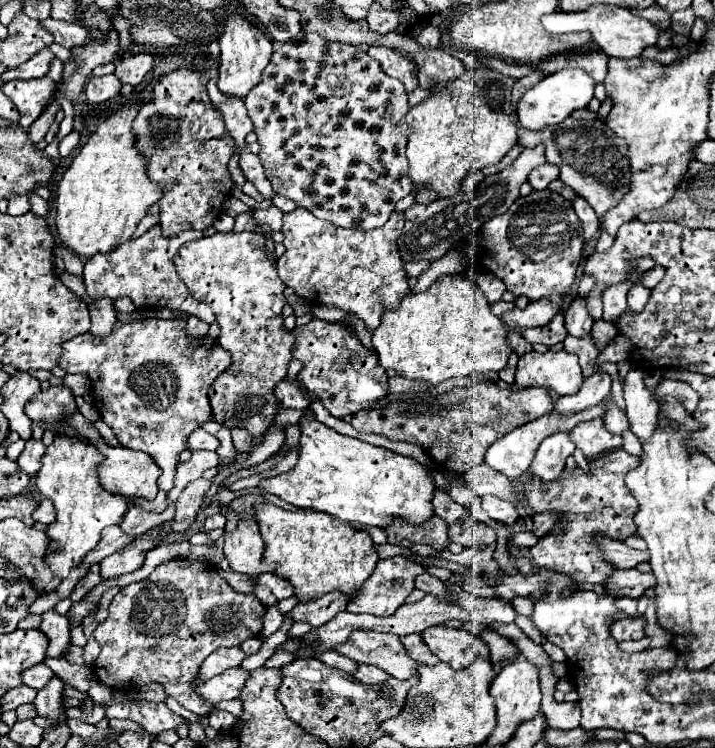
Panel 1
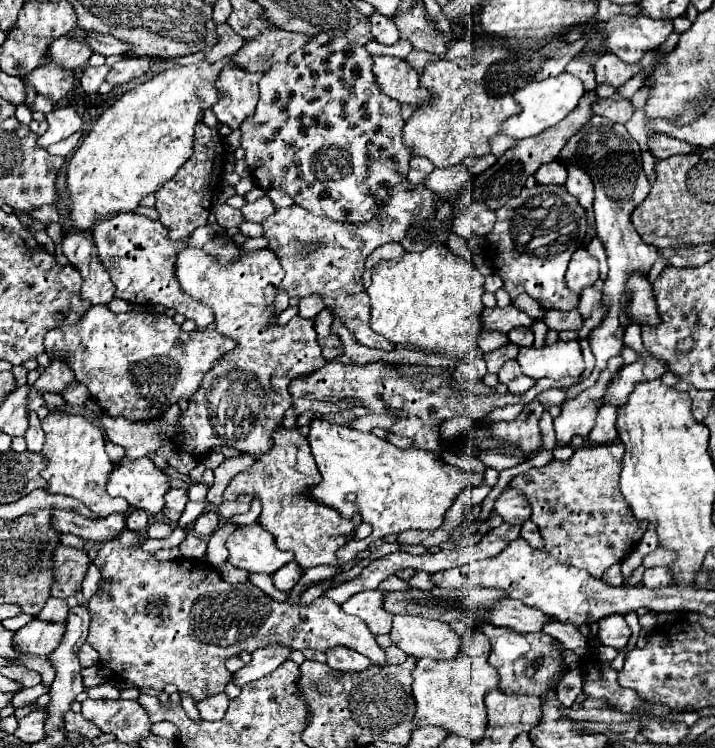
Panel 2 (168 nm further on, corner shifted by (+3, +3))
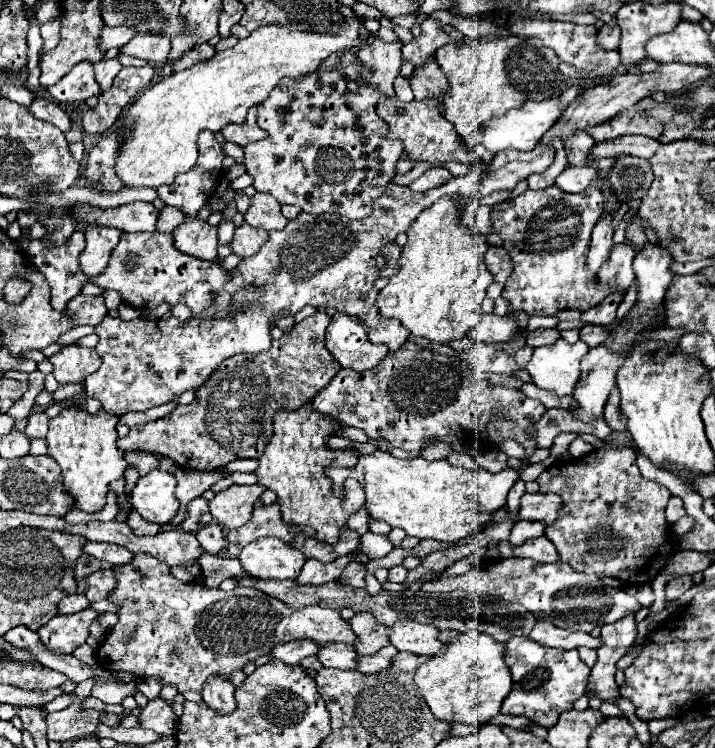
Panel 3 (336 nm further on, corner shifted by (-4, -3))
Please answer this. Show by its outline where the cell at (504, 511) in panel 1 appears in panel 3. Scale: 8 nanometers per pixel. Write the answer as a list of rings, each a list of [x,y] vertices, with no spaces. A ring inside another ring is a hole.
[[[523,494],[519,506],[519,520],[537,520],[551,524],[561,508],[561,498],[557,494]]]

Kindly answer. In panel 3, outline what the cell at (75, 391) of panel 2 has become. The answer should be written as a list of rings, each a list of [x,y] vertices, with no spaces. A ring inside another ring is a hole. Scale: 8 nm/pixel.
[[[63,384],[53,392],[55,402],[65,402],[65,400],[79,400],[81,396],[85,396],[85,388],[83,384]]]

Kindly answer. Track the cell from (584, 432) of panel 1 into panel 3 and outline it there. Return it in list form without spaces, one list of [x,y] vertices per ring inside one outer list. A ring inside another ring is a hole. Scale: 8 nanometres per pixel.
[[[615,388],[605,404],[605,422],[609,424],[609,428],[613,432],[623,432],[625,430],[625,418],[621,416],[621,410],[619,410],[619,390]]]

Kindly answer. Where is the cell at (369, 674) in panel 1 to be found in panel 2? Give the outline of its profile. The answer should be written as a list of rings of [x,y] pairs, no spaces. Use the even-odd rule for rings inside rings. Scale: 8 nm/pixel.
[[[336,646],[336,648],[328,650],[326,658],[328,658],[326,660],[328,666],[332,666],[334,670],[342,670],[342,672],[362,672],[372,664],[366,656],[362,656],[354,650],[348,650],[344,646]]]

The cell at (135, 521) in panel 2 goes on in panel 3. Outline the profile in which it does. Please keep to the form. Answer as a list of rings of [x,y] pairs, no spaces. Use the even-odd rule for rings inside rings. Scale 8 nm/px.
[[[131,512],[127,524],[129,524],[131,530],[133,530],[135,534],[139,534],[139,536],[153,536],[153,534],[157,534],[159,528],[161,528],[159,524],[151,524],[151,522],[143,520],[143,516],[139,516],[137,512]]]

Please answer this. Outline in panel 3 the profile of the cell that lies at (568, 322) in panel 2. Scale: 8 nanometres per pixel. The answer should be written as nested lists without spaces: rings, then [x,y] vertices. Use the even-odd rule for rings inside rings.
[[[613,292],[609,294],[599,306],[587,310],[587,312],[581,312],[581,322],[583,324],[595,324],[595,326],[609,326],[615,322],[615,312],[617,312],[617,306],[619,302],[623,300],[623,294],[619,292]]]

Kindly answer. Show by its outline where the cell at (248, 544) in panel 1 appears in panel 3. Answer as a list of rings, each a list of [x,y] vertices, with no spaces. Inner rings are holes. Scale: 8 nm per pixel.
[[[271,536],[247,544],[239,560],[245,572],[261,580],[293,580],[305,564],[305,556],[295,546]]]

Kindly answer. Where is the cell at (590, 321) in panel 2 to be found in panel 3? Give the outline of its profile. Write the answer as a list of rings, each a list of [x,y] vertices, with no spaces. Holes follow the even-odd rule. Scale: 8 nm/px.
[[[627,242],[617,244],[611,250],[609,264],[603,266],[597,274],[599,288],[609,288],[609,284],[617,284],[617,292],[627,292],[627,288],[635,282],[635,272],[631,268],[631,262],[635,258],[635,248],[627,246]]]

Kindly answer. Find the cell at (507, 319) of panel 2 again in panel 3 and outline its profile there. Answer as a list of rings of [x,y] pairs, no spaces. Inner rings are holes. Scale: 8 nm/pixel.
[[[483,314],[481,322],[469,332],[469,336],[475,342],[485,342],[485,344],[495,344],[495,342],[505,342],[513,334],[517,334],[521,328],[515,318],[509,316],[495,316],[495,314]]]

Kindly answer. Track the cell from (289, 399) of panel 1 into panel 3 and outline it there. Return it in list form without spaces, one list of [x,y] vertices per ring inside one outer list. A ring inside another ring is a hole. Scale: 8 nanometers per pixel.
[[[405,342],[397,352],[389,352],[385,360],[367,372],[351,372],[339,370],[337,376],[329,382],[323,392],[319,392],[311,406],[317,412],[335,416],[341,424],[361,428],[371,438],[385,438],[389,442],[389,454],[399,458],[417,458],[425,448],[425,442],[431,438],[445,438],[445,436],[461,436],[465,430],[483,432],[485,438],[491,442],[501,442],[505,438],[517,440],[529,454],[535,450],[535,442],[525,436],[525,430],[537,422],[545,414],[545,406],[539,400],[527,398],[521,390],[505,388],[505,386],[491,386],[485,380],[485,386],[479,386],[473,380],[473,372],[465,360],[435,354],[425,346]]]

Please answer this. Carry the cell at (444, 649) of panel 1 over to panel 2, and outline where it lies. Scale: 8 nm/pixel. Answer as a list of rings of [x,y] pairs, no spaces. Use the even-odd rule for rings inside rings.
[[[394,616],[390,638],[402,652],[416,658],[454,658],[460,652],[460,636],[436,620]]]

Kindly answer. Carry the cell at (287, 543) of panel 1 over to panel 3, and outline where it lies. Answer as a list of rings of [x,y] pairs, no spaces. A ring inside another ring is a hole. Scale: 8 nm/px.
[[[309,402],[295,412],[289,410],[277,412],[273,418],[273,428],[275,428],[273,438],[265,446],[265,452],[259,458],[259,468],[255,470],[259,484],[263,484],[265,488],[277,494],[277,504],[283,522],[295,528],[309,528],[311,536],[327,544],[335,544],[335,540],[339,540],[339,532],[347,524],[349,516],[365,504],[365,492],[359,481],[353,478],[347,479],[345,488],[349,488],[349,494],[345,500],[341,500],[333,496],[331,480],[323,474],[323,468],[335,462],[341,462],[341,466],[357,464],[359,454],[355,450],[327,448],[325,438],[335,434],[337,424],[339,422],[333,422],[323,414],[315,412]]]

